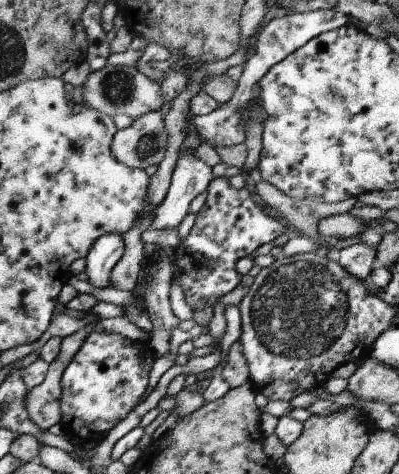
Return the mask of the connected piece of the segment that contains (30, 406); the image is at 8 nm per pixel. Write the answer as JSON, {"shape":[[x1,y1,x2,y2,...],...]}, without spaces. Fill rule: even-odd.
{"shape":[[95,316,95,322,93,324,90,324,90,326,86,326,86,328,82,328,82,330,78,330,78,332,75,332,74,334,71,334,70,336,66,336,63,339,61,339,61,344,60,344,60,350,56,356,56,358,49,363,47,367,47,372,46,376,44,377,43,382,40,384,34,386,34,388,31,388,29,391,27,391,27,394,25,395,25,400,24,400,24,408,27,412,27,416,29,420,36,425,38,430,40,432,43,432,45,430,48,430,49,427,52,425,58,424,60,421,60,394,61,394,61,387,60,387,60,378,62,377,62,372,64,371,64,368,68,366,70,363,70,360,74,357,74,354,78,352,80,349,80,346,82,346,82,342,84,342,84,338,89,334,89,332,92,331,93,327,95,326,96,321,99,319,98,317]]}

